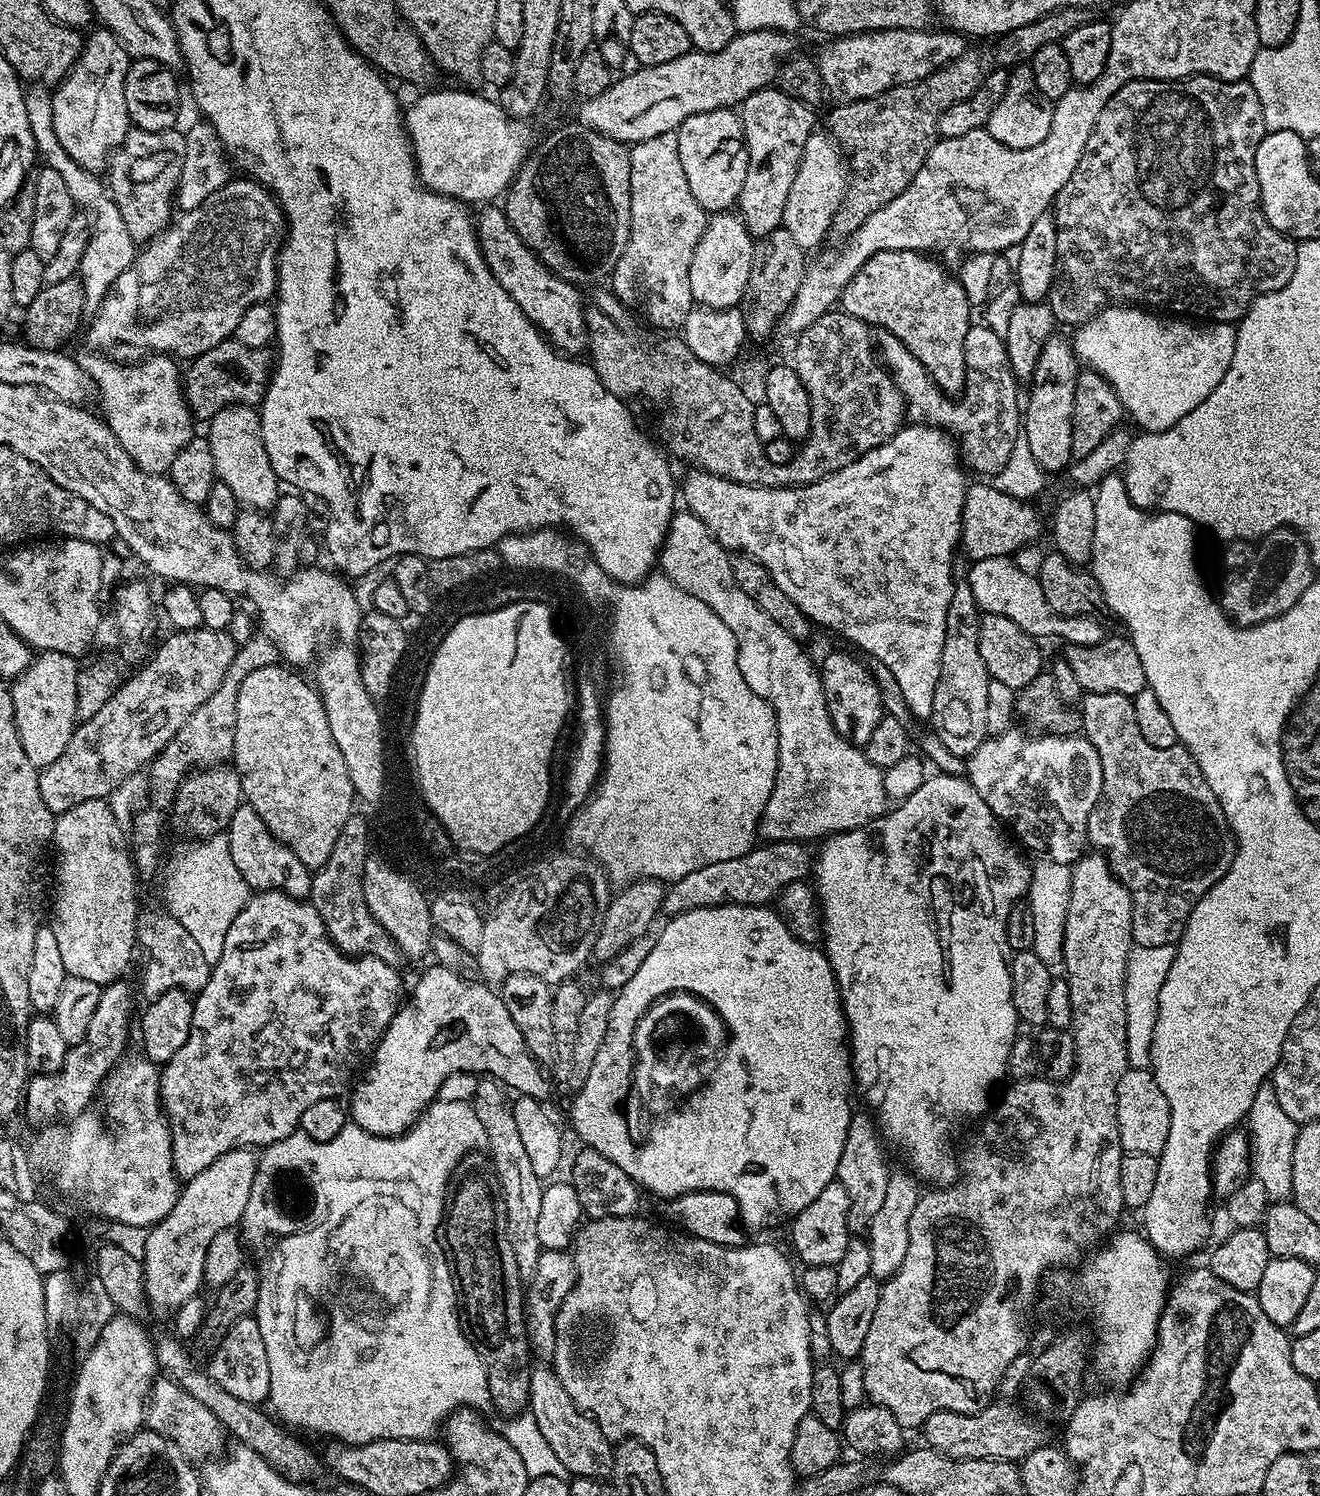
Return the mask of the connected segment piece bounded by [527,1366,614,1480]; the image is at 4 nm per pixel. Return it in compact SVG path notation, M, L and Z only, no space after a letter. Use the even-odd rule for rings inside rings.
M552 1367L532 1368L527 1411L531 1412L534 1422L538 1422L538 1430L542 1430L546 1443L554 1450L556 1457L562 1458L562 1466L566 1466L573 1477L585 1476L591 1480L611 1477L614 1466L613 1441L608 1440L596 1421L588 1413L582 1412L570 1394L566 1394L566 1386L562 1386Z

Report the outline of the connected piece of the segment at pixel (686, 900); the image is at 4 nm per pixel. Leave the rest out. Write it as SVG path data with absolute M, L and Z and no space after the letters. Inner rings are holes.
M777 840L761 846L753 847L742 858L726 858L726 862L710 862L710 866L702 866L702 870L694 870L686 874L686 878L678 878L667 885L664 894L663 911L669 917L677 916L699 908L713 908L723 904L758 904L767 905L775 901L779 892L792 882L804 880L813 871L814 856L808 853L803 843L794 840Z

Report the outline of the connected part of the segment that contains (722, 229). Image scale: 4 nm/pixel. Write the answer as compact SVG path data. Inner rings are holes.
M735 211L717 212L709 219L698 246L694 250L694 262L690 262L690 290L693 301L701 308L735 308L744 299L750 282L752 259L756 253L754 238L746 230Z

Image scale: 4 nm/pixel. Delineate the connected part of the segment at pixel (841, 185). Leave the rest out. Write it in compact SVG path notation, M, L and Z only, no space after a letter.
M813 131L802 150L798 174L794 174L794 183L790 185L790 194L786 197L782 225L792 235L794 242L798 242L798 246L812 250L830 236L834 214L838 214L842 198L848 189L849 175L841 145L837 144L827 131Z

